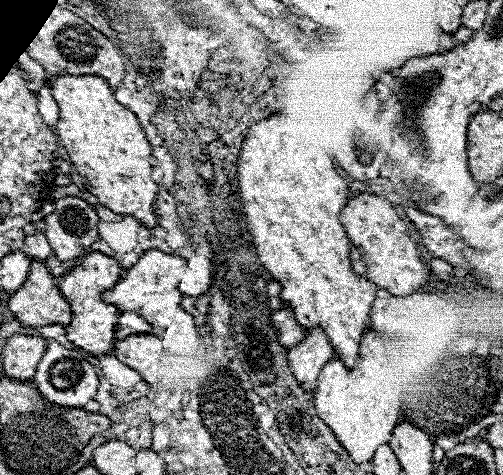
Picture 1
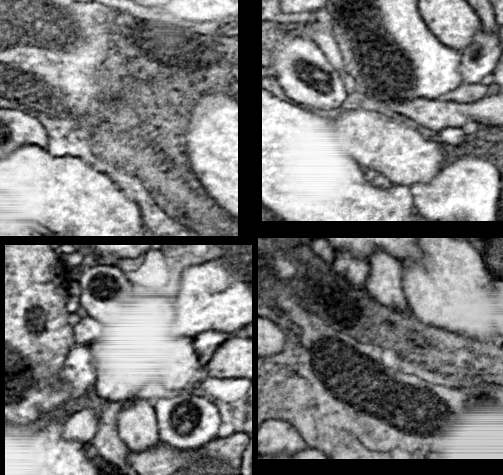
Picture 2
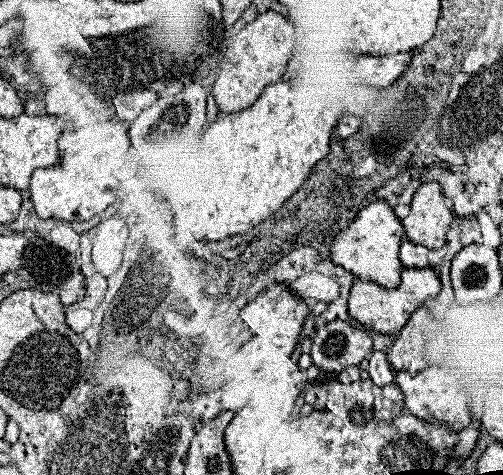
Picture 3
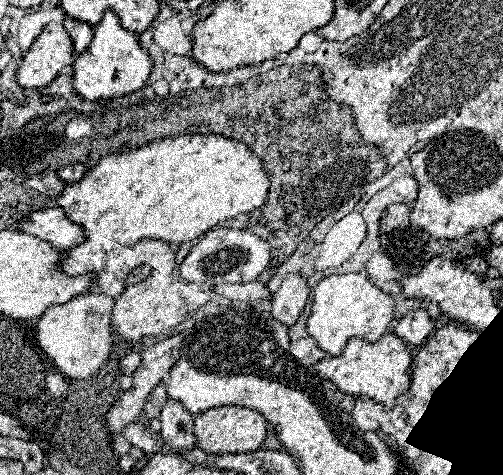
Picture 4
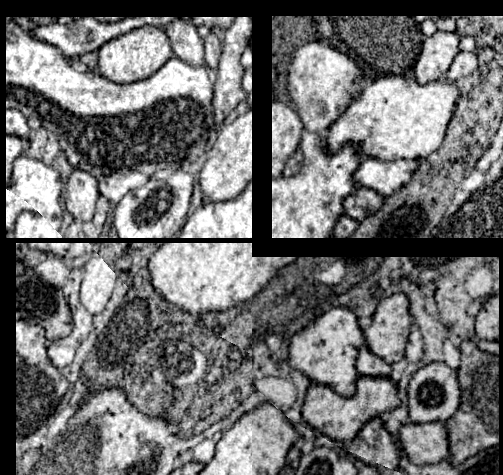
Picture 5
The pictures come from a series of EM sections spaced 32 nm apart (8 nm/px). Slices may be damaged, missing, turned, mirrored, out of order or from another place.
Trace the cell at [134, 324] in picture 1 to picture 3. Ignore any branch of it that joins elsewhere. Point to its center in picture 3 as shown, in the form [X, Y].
[415, 257]

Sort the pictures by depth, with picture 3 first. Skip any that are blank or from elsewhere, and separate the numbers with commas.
3, 5, 4, 2, 1

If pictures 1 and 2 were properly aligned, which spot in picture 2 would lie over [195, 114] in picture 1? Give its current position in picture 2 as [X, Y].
[128, 123]

